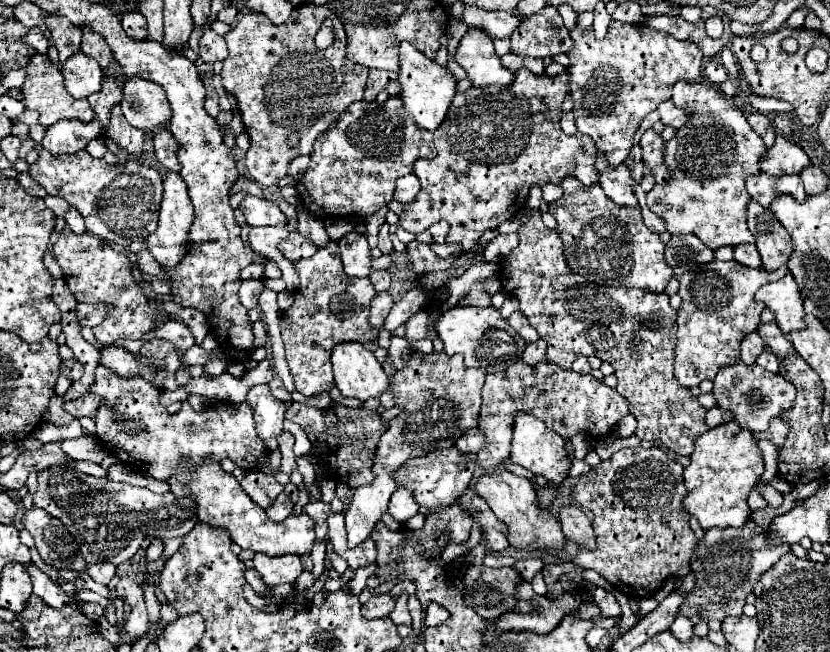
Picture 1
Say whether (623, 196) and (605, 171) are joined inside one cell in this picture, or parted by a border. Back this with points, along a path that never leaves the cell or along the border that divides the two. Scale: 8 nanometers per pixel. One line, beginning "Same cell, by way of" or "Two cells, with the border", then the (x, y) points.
Same cell, by way of (610, 190)

